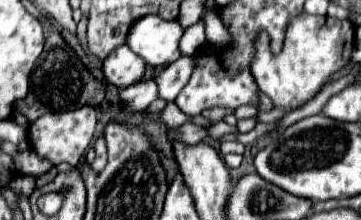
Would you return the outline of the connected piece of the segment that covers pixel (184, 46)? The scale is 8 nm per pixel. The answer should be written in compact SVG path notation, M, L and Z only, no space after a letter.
M200 19L185 30L179 42L179 48L183 55L192 56L205 46L205 42L204 22Z

